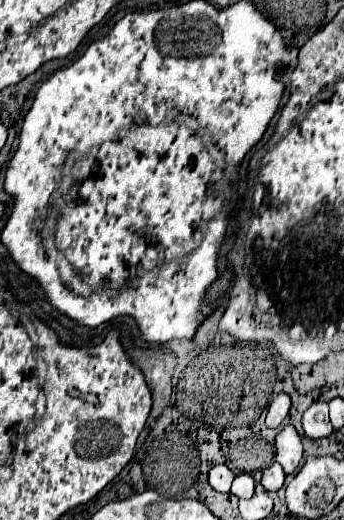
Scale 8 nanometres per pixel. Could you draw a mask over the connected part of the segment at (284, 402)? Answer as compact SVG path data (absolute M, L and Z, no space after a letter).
M279 394L279 396L271 402L271 406L269 406L267 426L269 426L269 428L279 428L281 422L287 418L289 408L291 408L291 398L289 398L287 394Z

